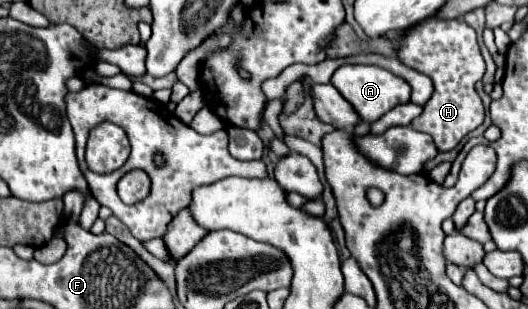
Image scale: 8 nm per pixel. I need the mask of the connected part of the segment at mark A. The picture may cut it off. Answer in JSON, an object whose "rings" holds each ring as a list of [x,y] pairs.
{"rings":[[[342,65],[332,75],[332,85],[342,93],[342,97],[348,103],[352,103],[360,119],[366,123],[372,123],[380,119],[384,113],[388,113],[390,109],[394,109],[396,105],[410,101],[410,85],[402,77],[378,65]]]}

